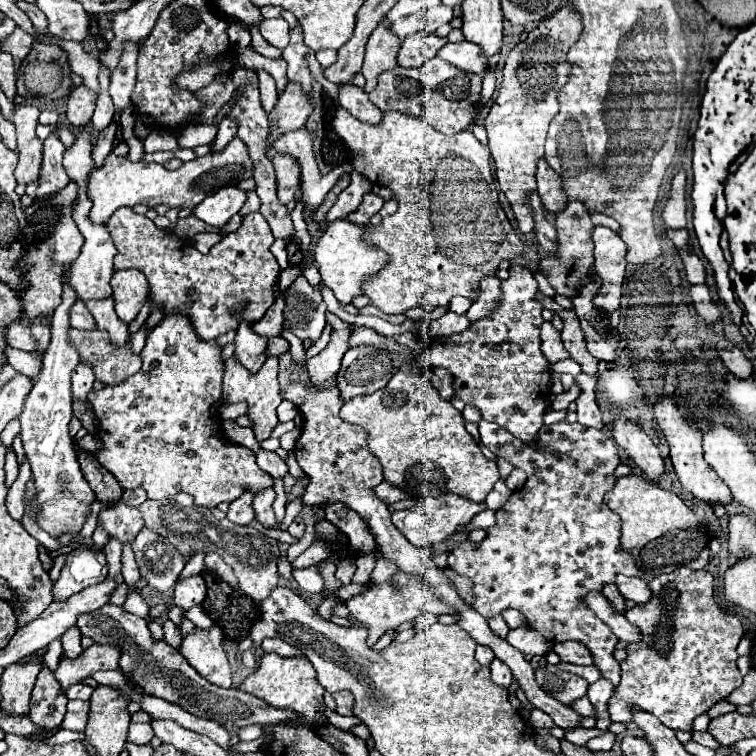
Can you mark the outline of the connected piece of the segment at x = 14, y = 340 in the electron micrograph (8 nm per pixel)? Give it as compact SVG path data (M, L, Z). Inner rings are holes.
M14 323L8 327L8 333L6 333L6 339L8 339L8 345L14 347L14 349L22 349L22 351L36 351L36 339L34 335L30 333L30 327L22 325L22 323Z

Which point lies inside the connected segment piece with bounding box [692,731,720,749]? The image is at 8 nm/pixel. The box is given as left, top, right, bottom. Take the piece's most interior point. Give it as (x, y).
(704, 738)

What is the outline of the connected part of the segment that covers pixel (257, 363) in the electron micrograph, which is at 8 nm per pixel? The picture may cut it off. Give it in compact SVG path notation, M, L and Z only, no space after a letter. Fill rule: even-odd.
M242 321L236 329L236 339L234 339L234 345L236 345L236 357L240 359L240 363L256 373L264 361L266 361L266 345L268 345L268 337L262 337L258 333L254 333L252 329L252 323L248 321Z

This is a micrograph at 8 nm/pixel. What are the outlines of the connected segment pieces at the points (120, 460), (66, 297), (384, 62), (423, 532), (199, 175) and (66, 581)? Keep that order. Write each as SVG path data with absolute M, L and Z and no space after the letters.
M168 311L148 333L142 361L142 371L128 377L122 385L106 385L100 391L88 393L88 403L100 421L98 437L104 443L96 459L118 479L122 489L142 487L148 499L164 499L182 491L192 495L196 505L212 509L222 501L230 503L238 499L248 489L260 493L272 487L272 477L256 465L256 457L250 449L222 441L218 407L222 403L224 359L222 347L216 341L200 339L184 313Z
M64 283L62 303L52 313L52 339L42 357L42 371L34 381L30 395L24 401L24 409L20 413L20 437L26 451L26 459L30 461L32 477L36 481L40 517L38 525L48 531L52 537L62 537L70 531L80 531L82 523L90 515L90 507L96 499L94 491L86 483L80 471L80 463L76 459L76 451L72 445L72 437L68 435L68 423L72 419L72 391L70 391L70 373L78 365L80 357L76 347L72 345L68 331L70 325L70 309L78 301L76 291L70 283Z
M380 23L368 43L366 43L366 57L364 57L364 65L362 65L362 75L366 77L366 87L364 91L370 93L374 91L376 83L378 83L378 75L382 71L394 69L398 65L396 57L398 57L398 49L400 49L400 39L390 31L388 23Z
M442 493L438 497L428 497L418 501L408 511L392 511L392 523L400 532L416 547L434 547L442 543L446 537L450 537L458 527L468 525L474 515L486 509L486 503L474 503L470 499L462 499L460 495Z
M234 137L224 151L208 153L206 157L188 161L176 171L168 171L158 163L146 161L134 163L128 157L116 157L114 153L110 153L104 161L104 167L100 167L98 171L94 171L94 175L90 175L88 191L90 197L94 199L90 217L94 219L94 223L108 223L110 215L118 207L134 207L138 203L148 207L166 203L168 207L194 209L198 203L204 201L206 195L212 195L214 191L228 185L238 185L242 179L250 177L252 177L252 159L248 155L248 147L238 137Z
M76 547L66 555L62 575L54 583L54 599L62 601L72 597L74 593L100 583L108 575L108 567L104 561L104 551L94 551L88 547Z

